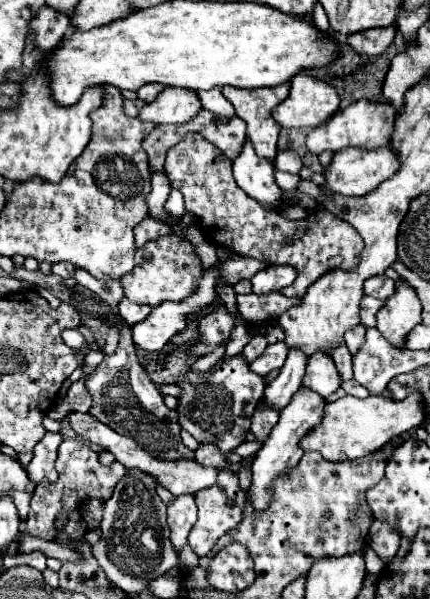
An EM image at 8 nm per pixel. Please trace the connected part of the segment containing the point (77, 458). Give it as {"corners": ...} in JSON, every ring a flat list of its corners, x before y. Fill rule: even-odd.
{"corners":[[63,440,59,446,59,458,57,458,57,472,61,474,61,478,51,484,51,482,41,482,37,484,35,492,33,492,33,500,31,500,31,510,27,514,27,520,21,522,19,530,29,532,37,538,45,538,45,540,53,540,55,538,55,518,59,514,61,508,67,510,67,514,79,504,85,504,91,498,103,498,107,500,115,488,115,484,119,482,119,478,125,474,125,466,121,466,121,462,113,462,111,466,101,466,97,460,97,454,81,440]]}

